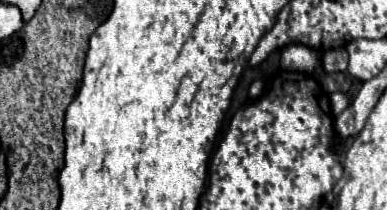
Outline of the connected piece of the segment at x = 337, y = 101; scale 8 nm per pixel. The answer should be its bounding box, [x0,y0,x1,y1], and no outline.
[331,92,349,116]

